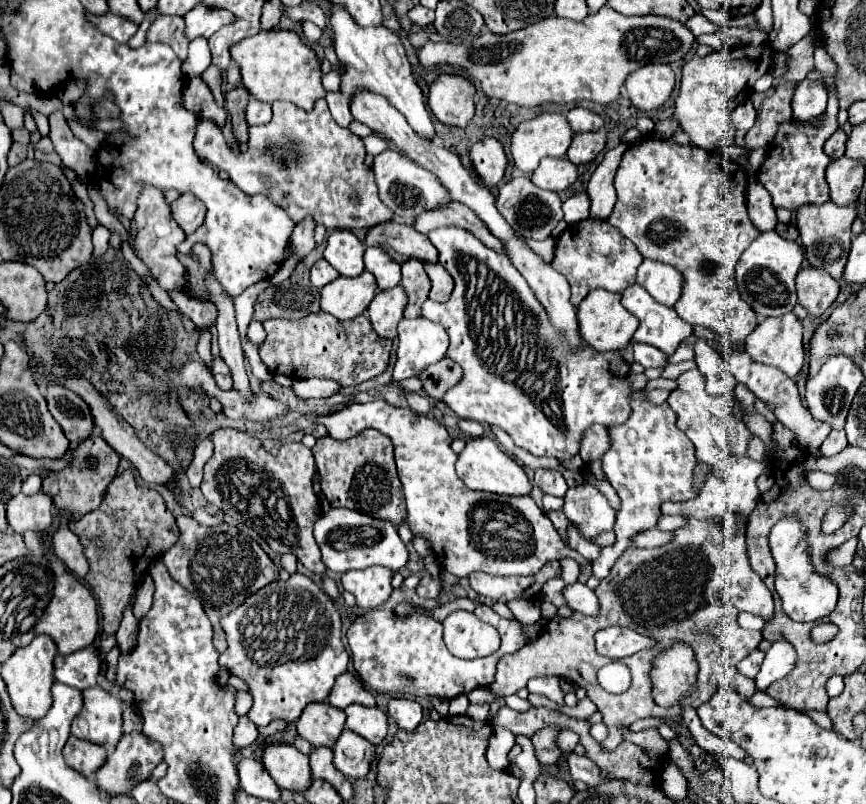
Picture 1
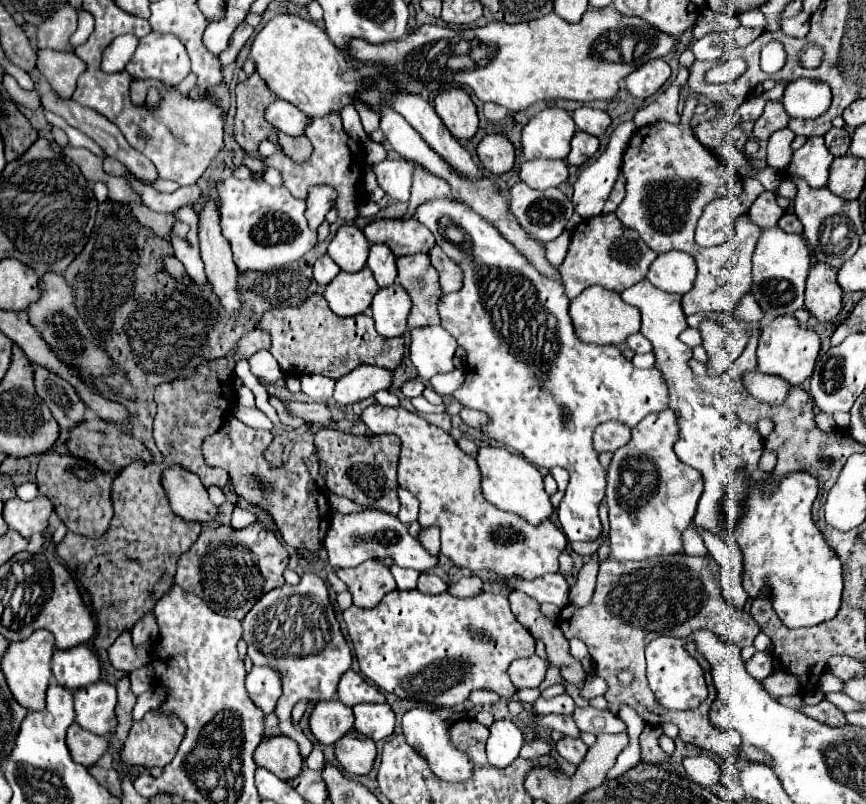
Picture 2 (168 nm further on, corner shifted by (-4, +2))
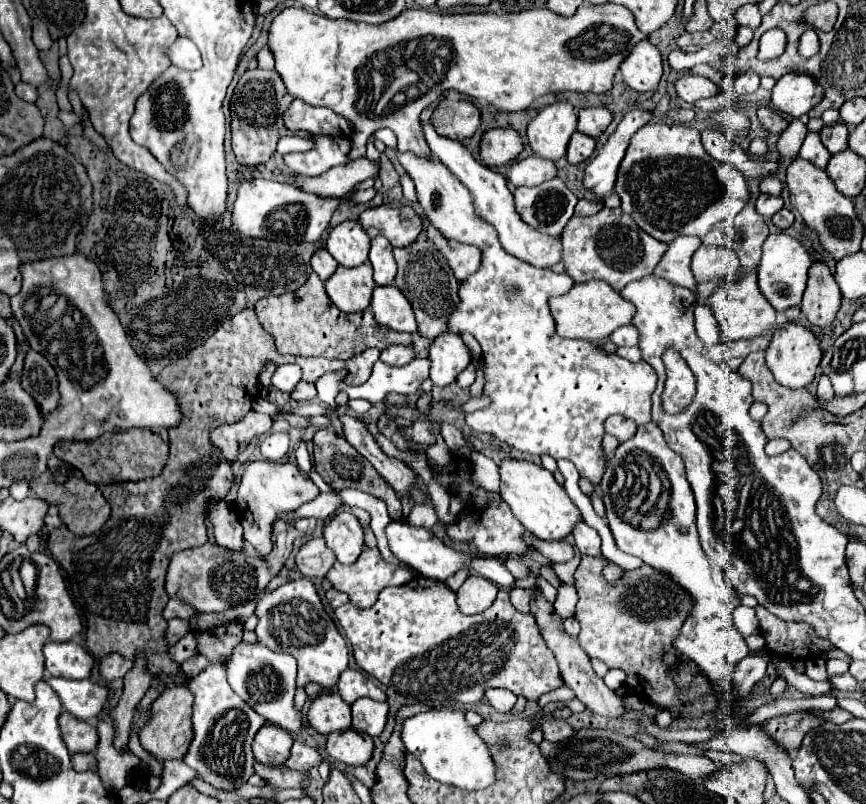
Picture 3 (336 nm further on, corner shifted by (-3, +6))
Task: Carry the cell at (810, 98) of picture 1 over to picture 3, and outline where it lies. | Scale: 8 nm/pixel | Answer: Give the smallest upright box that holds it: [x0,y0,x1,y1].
[772,72,822,118]

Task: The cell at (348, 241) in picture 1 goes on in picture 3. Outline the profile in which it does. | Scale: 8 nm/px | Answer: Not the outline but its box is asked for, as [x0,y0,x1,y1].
[326,220,370,266]

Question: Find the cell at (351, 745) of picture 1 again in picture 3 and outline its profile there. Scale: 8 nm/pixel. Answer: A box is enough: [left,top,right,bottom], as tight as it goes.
[326,728,372,766]

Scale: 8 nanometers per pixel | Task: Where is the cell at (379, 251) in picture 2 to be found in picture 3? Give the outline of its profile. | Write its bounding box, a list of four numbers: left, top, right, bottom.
[370,236,396,286]

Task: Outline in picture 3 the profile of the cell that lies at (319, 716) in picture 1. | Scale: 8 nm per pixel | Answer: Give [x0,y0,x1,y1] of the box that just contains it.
[308,692,350,736]

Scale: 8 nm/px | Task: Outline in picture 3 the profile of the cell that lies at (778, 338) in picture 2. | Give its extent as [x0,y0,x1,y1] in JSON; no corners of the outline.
[766,322,822,388]

